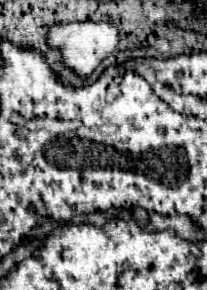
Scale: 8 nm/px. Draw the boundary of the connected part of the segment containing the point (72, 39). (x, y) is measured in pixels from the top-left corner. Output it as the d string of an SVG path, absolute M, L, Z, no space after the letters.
M84 21L84 23L66 23L64 27L52 25L48 31L48 43L62 51L64 63L82 77L88 77L102 59L106 59L116 45L120 43L120 31L114 23L108 21Z

